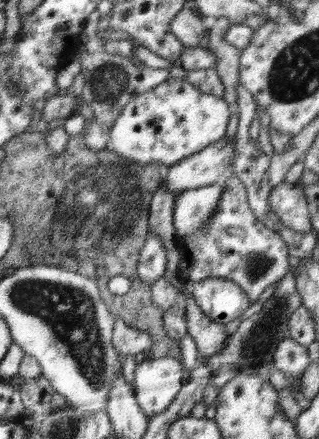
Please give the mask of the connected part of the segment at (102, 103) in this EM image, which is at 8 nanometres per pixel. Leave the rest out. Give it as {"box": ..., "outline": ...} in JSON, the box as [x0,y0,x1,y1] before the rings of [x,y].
{"box":[74,51,171,153],"outline":[[[76,51],[75,53],[74,59],[80,63],[81,74],[86,80],[80,97],[88,103],[88,107],[92,109],[92,117],[94,117],[83,132],[84,143],[92,153],[108,147],[114,120],[134,96],[146,93],[171,78],[168,69],[151,69],[146,67],[135,55],[133,57],[125,56],[113,55],[106,51],[97,53]]]}

